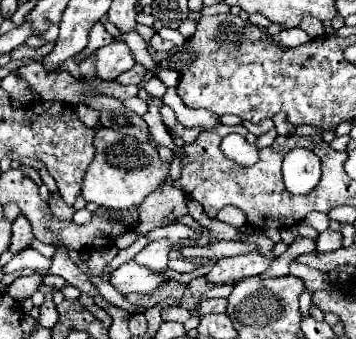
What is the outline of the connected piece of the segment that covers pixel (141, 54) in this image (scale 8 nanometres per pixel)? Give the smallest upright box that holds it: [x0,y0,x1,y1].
[115,32,155,72]

